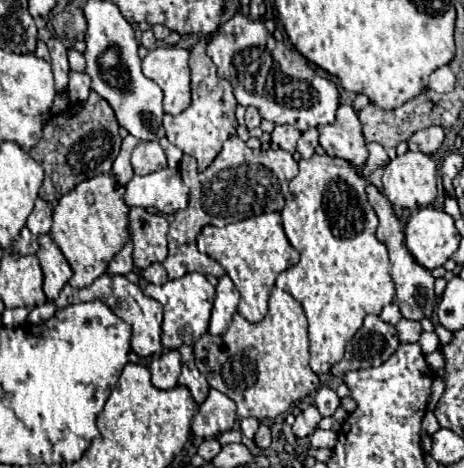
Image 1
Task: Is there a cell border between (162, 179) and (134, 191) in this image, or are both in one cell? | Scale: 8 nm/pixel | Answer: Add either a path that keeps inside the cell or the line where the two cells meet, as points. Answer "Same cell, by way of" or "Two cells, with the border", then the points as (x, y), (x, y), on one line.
Same cell, by way of (136, 187)

